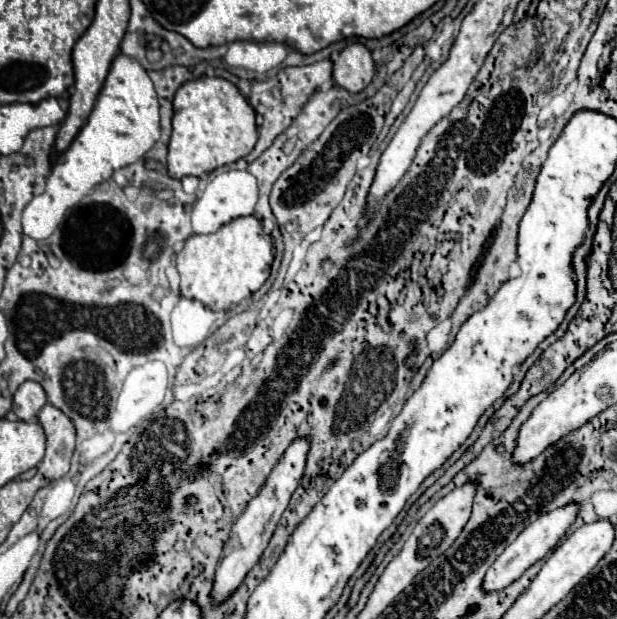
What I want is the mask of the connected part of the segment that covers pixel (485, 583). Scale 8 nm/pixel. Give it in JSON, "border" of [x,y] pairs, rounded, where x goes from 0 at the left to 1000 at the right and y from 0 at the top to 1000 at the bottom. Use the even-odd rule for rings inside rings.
{"border":[[[924,814],[924,817],[904,821],[898,827],[888,827],[888,830],[875,834],[869,843],[862,843],[853,856],[843,859],[843,866],[791,918],[791,924],[788,924],[784,937],[781,937],[781,953],[804,956],[804,953],[823,950],[823,943],[830,943],[833,937],[840,937],[865,908],[878,905],[888,895],[888,889],[895,889],[904,879],[904,872],[917,863],[917,856],[930,843],[930,837],[934,837],[934,817]]]}

